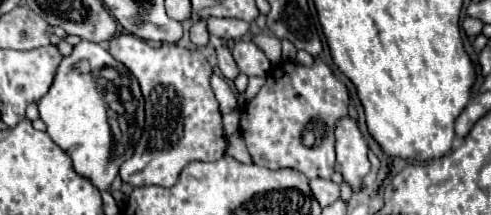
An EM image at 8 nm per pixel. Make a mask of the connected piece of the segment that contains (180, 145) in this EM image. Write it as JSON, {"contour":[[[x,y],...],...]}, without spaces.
{"contour":[[[117,35],[109,41],[109,53],[117,61],[121,61],[139,81],[143,97],[145,97],[145,131],[141,141],[135,147],[135,153],[131,159],[127,159],[121,165],[121,179],[133,187],[145,187],[145,185],[159,185],[159,187],[173,187],[179,179],[179,173],[185,165],[193,161],[219,161],[225,155],[225,135],[223,135],[223,123],[217,99],[211,89],[211,65],[207,63],[205,55],[199,51],[181,49],[177,45],[163,43],[159,49],[149,47],[141,37],[137,35]]]}

